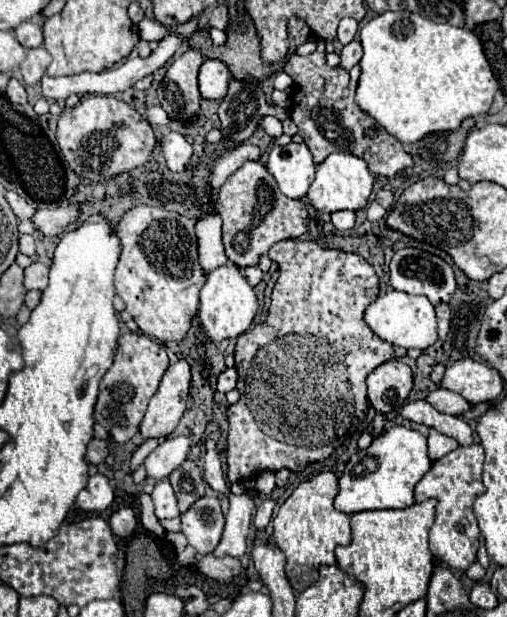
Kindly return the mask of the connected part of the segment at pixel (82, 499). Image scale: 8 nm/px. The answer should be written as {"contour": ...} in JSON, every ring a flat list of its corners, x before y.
{"contour":[[94,474,88,480,88,486,78,494,76,506,88,512,106,510,114,502,114,490,104,474]]}

